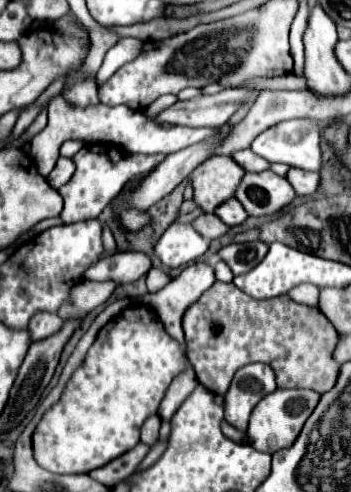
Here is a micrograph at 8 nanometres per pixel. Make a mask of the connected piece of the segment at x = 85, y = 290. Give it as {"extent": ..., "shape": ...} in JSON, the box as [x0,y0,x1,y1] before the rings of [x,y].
{"extent":[59,280,117,320],"shape":[[[85,280],[83,284],[77,284],[75,292],[71,292],[71,304],[67,304],[67,308],[59,312],[59,316],[63,316],[63,320],[85,318],[93,308],[107,302],[115,286],[117,284],[111,284],[111,282],[89,282],[89,280]]]}

